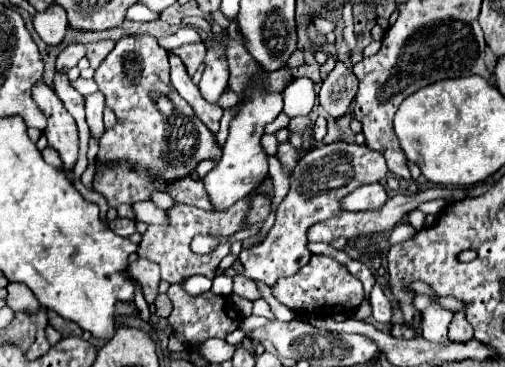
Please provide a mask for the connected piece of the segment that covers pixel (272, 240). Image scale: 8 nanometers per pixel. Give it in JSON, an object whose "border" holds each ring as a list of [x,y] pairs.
{"border":[[[336,142],[326,144],[322,148],[310,150],[296,164],[290,176],[290,192],[280,202],[276,210],[276,222],[270,228],[264,242],[254,248],[240,252],[240,262],[244,266],[244,276],[252,280],[262,280],[268,286],[274,286],[278,278],[294,276],[302,266],[306,266],[312,258],[308,250],[308,228],[316,222],[324,222],[328,218],[338,216],[342,210],[342,198],[354,192],[358,186],[382,182],[388,174],[388,166],[382,154],[376,154],[360,144]]]}

